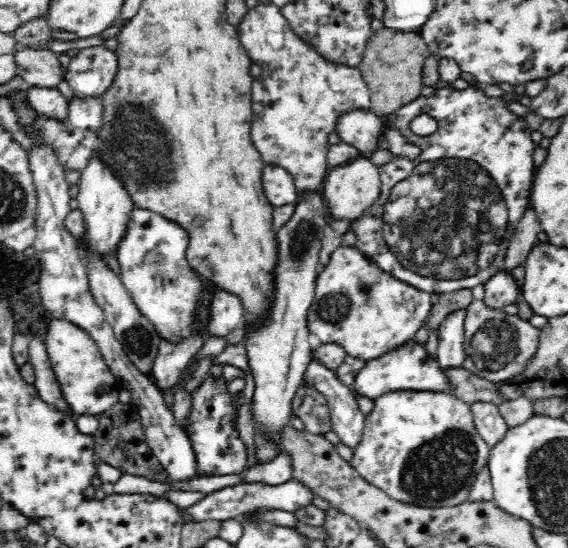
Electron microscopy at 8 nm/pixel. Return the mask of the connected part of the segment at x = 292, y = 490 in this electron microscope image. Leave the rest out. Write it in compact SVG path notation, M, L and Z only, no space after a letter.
M291 478L287 483L281 485L244 483L206 494L199 503L183 508L182 511L184 511L184 521L187 523L189 521L205 521L205 519L216 519L217 521L229 518L236 519L243 514L251 514L251 512L259 511L260 509L263 509L263 511L267 509L280 509L281 511L295 513L302 507L313 505L312 501L317 496L311 489L295 478Z

